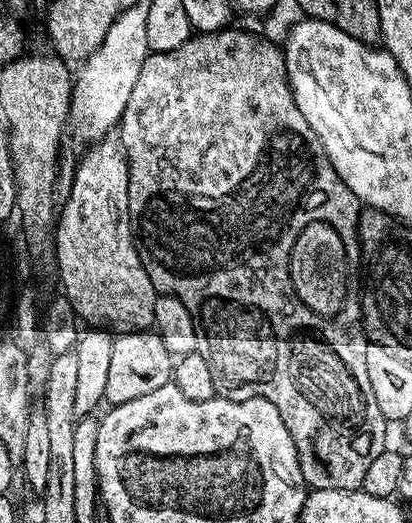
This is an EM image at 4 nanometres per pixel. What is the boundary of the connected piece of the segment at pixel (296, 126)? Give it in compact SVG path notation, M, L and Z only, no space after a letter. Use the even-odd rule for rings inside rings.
M233 29L216 30L214 34L194 33L183 44L179 44L179 48L171 48L171 52L151 52L143 60L139 80L135 80L135 88L131 89L131 96L128 97L126 110L119 123L119 145L125 152L125 163L129 166L129 227L133 233L133 243L158 295L179 299L195 316L203 339L203 352L211 368L212 379L215 380L216 395L236 402L261 398L274 404L279 416L283 416L283 424L287 424L287 432L291 432L291 440L295 440L299 468L305 477L306 487L314 490L359 490L367 467L374 462L375 456L379 456L379 452L387 449L387 423L383 412L379 412L379 404L375 404L375 395L367 380L367 335L361 321L361 299L349 296L341 311L333 317L317 315L301 303L293 290L289 278L289 257L292 245L303 228L313 221L319 221L339 224L348 257L360 259L361 243L357 241L355 220L360 218L363 206L335 172L323 144L315 132L311 132L311 124L303 120L303 112L299 112L299 104L295 104L293 90L285 77L284 49L269 42L260 33ZM314 400L321 400L321 406L316 406Z

